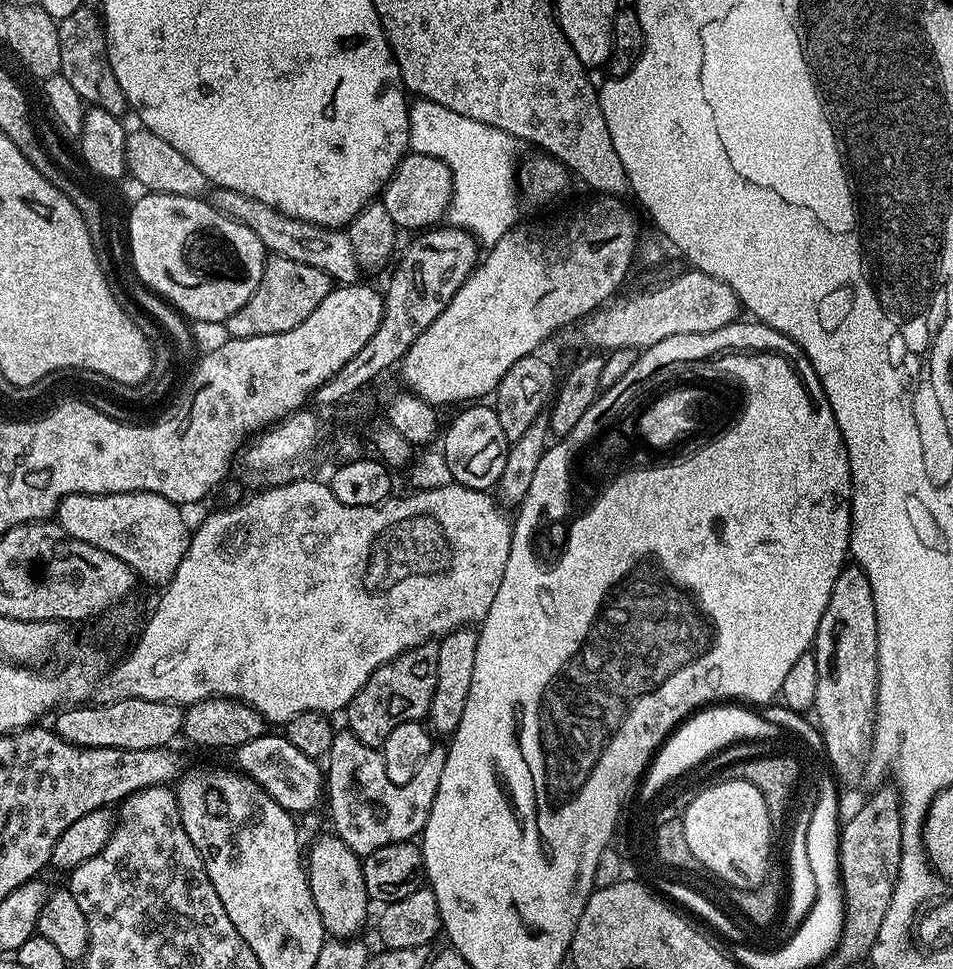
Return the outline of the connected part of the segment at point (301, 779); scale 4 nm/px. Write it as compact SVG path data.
M265 734L259 736L254 738L254 742L246 742L246 746L235 749L234 756L236 756L235 767L244 775L249 776L266 794L270 794L270 798L274 798L274 802L278 802L278 806L282 806L282 810L299 814L299 812L308 812L311 808L318 807L319 804L321 807L326 796L325 773L317 761L302 754L302 750L298 750L298 746L294 746L294 742L290 742L287 735L271 736L271 734Z

